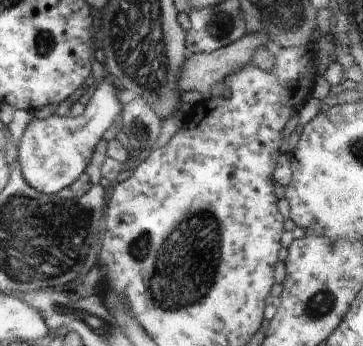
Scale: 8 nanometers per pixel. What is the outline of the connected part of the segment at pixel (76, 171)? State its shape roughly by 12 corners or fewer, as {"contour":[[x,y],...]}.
{"contour":[[105,78],[80,116],[30,120],[17,147],[24,180],[46,195],[76,182],[123,114]]}

